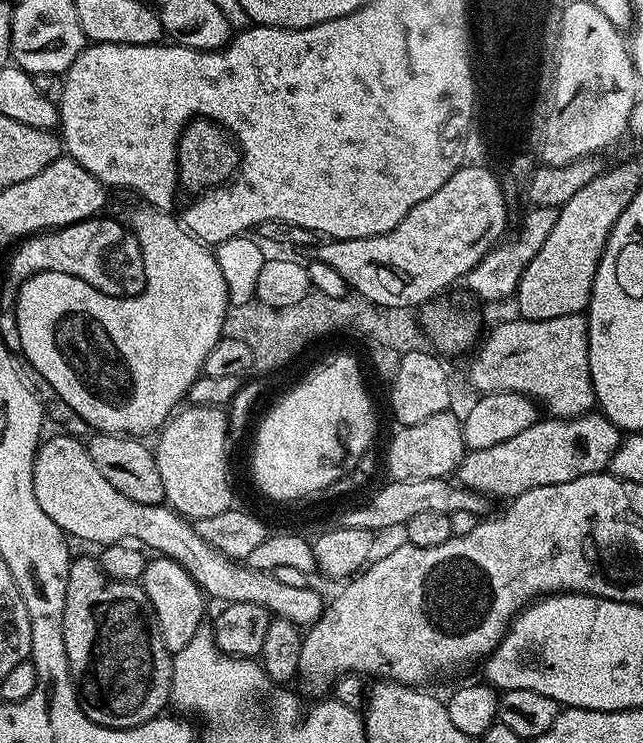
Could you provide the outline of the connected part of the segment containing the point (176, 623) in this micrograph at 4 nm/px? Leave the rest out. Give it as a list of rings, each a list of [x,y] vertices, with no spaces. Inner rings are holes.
[[[157,555],[152,559],[145,563],[144,573],[140,575],[138,583],[154,610],[165,646],[174,654],[182,650],[182,646],[186,646],[186,642],[190,642],[196,632],[201,631],[206,597],[181,564],[168,556]]]

